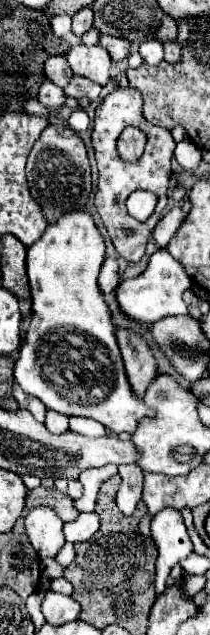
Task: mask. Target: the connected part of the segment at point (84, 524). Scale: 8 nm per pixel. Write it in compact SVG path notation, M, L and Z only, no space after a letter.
M79 513L79 517L75 521L63 525L65 541L69 541L69 543L89 541L97 529L99 529L99 517L95 513Z

